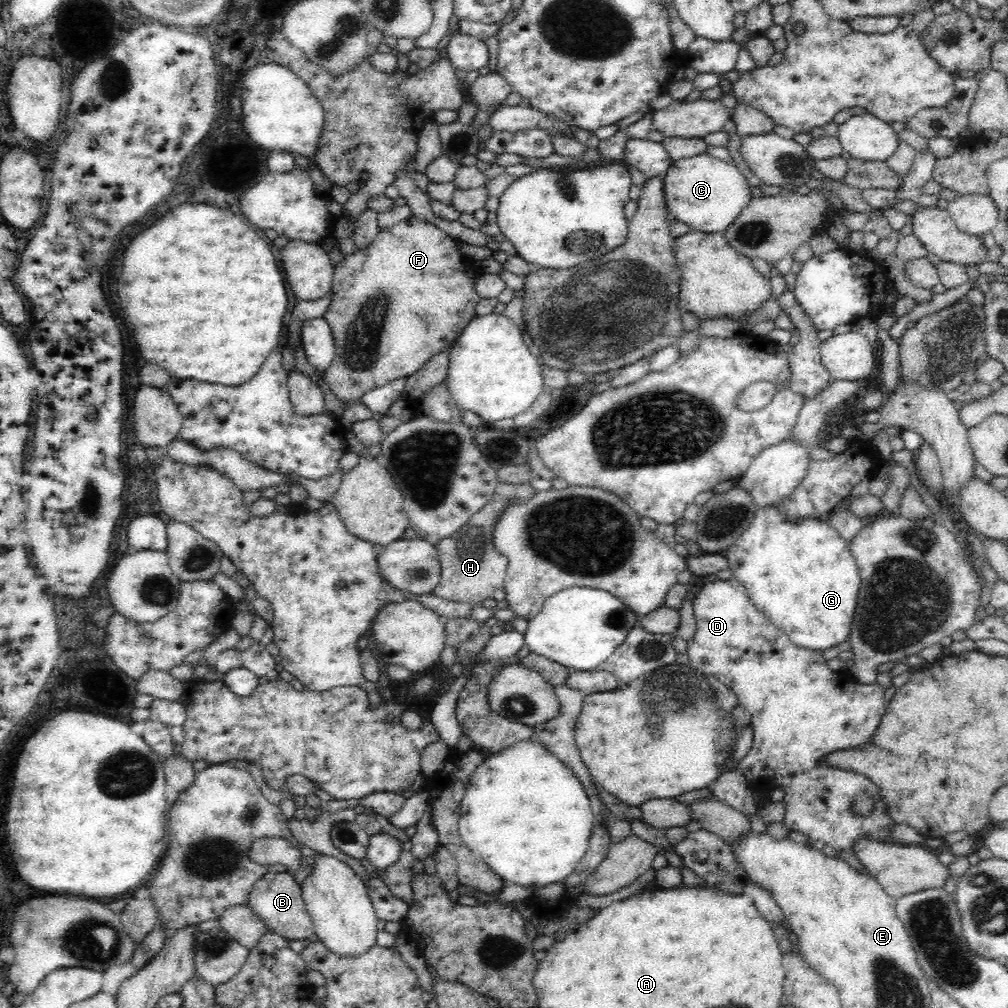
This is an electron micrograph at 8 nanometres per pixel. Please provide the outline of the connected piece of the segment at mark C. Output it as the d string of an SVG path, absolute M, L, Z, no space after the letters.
M708 153L675 160L663 178L663 191L667 209L676 220L689 224L694 231L721 233L742 212L742 208L750 202L751 184L745 179L741 170L731 163L726 163Z

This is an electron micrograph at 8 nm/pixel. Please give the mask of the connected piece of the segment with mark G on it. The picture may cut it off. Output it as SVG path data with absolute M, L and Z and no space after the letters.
M777 504L760 506L752 524L736 538L732 546L728 546L724 556L728 561L728 568L732 570L733 578L742 583L755 607L764 612L774 626L784 631L794 644L823 651L848 640L860 575L854 557L848 549L848 542L827 520L804 518L792 522Z

